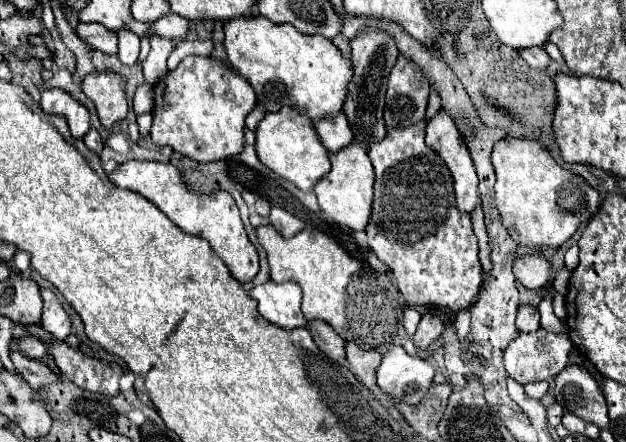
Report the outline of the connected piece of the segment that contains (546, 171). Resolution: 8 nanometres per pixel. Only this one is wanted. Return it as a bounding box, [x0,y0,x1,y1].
[491,140,599,248]

